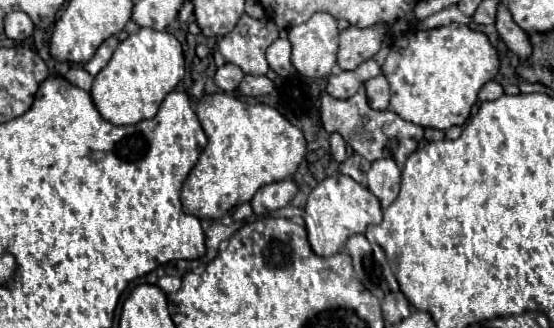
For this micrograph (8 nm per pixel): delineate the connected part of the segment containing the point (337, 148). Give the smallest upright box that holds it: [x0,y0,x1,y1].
[329,133,347,163]

